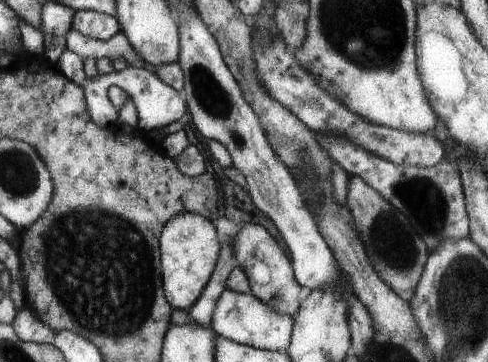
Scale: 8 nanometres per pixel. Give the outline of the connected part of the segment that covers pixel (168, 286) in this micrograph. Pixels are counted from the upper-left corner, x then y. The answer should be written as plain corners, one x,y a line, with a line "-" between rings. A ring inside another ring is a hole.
195,213
173,215
159,237
161,247
161,275
163,275
163,295
171,311
189,311
193,301
199,297
201,289
209,281
209,275
219,259
215,225

